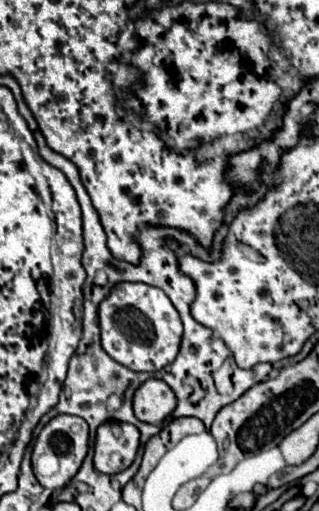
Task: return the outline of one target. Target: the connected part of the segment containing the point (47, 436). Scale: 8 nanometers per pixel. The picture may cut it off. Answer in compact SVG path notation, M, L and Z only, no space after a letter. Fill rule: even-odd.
M56 415L38 435L32 451L32 469L42 487L62 489L66 487L84 463L88 453L88 423L74 415Z

